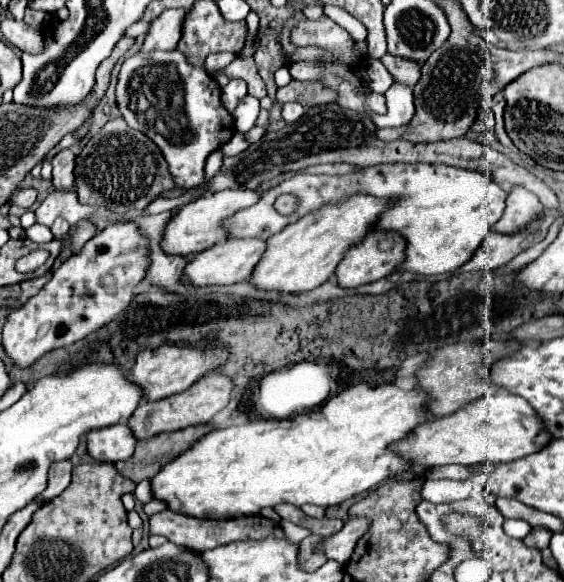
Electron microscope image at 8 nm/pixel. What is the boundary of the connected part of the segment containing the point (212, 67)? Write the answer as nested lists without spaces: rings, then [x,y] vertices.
[[[220,52],[220,54],[214,54],[214,56],[210,54],[210,56],[206,58],[204,68],[206,68],[208,72],[216,72],[216,70],[226,68],[234,58],[236,58],[236,56],[234,56],[234,54],[228,54],[228,52]]]

